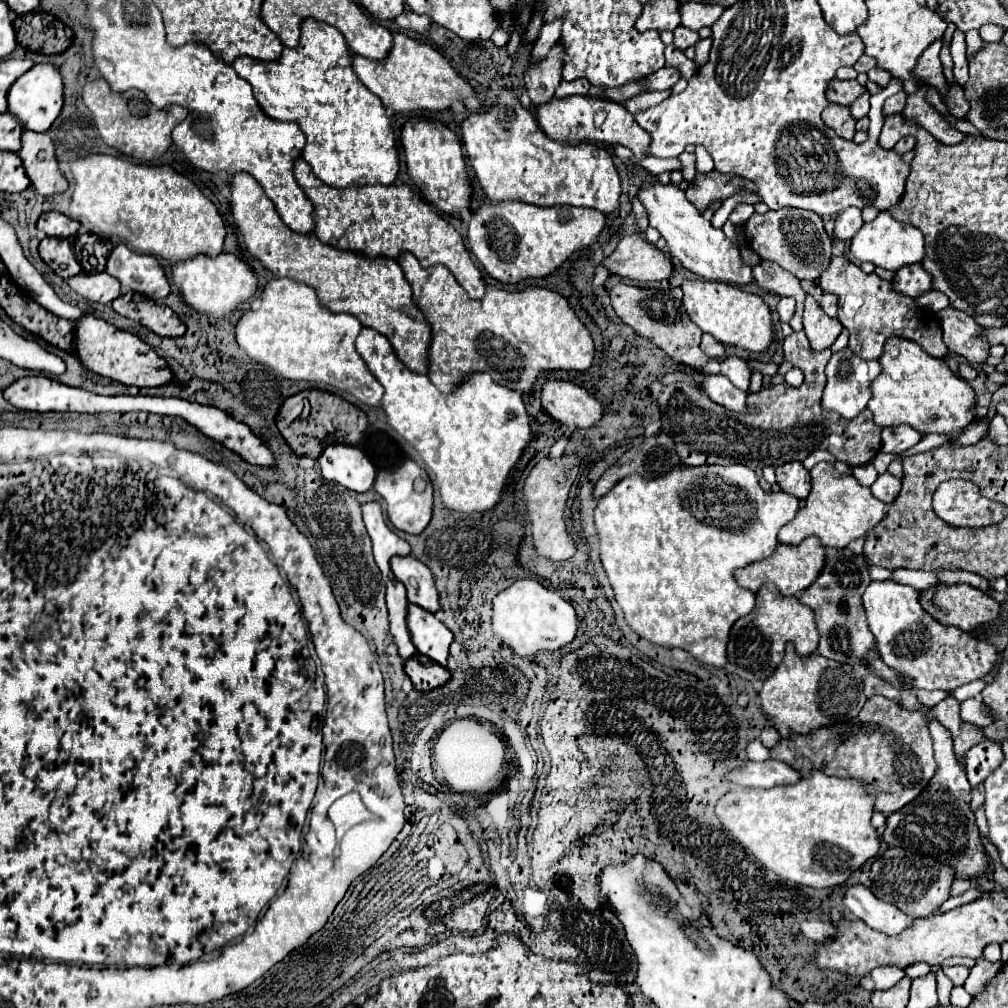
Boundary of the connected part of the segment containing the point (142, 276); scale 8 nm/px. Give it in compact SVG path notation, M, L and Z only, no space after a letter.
M124 243L112 249L106 263L106 273L116 277L122 287L142 293L154 301L164 299L170 293L168 279L156 257L136 253Z

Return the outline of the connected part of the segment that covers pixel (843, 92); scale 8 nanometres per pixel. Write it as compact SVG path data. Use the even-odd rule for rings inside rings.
M832 79L828 83L826 89L826 97L828 101L840 103L840 105L850 105L852 101L858 99L858 95L862 95L866 91L866 87L862 87L856 79L854 81L842 81L842 79Z

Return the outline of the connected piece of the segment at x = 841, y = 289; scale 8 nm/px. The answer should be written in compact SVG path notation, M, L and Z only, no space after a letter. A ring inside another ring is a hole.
M844 255L832 257L828 269L824 271L824 275L820 275L818 285L822 291L840 295L842 309L838 311L838 321L850 331L848 345L862 359L878 359L884 341L892 335L916 341L926 353L938 359L942 359L948 353L948 347L944 347L942 341L942 329L936 315L920 307L914 309L914 299L908 299L906 295L894 291L892 283L880 279L876 273L866 275L858 265L850 263Z

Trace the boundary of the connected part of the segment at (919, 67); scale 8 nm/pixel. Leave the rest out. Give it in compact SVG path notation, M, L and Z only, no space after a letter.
M942 37L936 39L936 43L932 43L928 47L928 51L924 55L920 55L918 63L916 63L916 71L914 71L914 77L918 81L926 81L930 85L934 85L936 89L940 89L942 93L942 101L946 99L946 93L948 93L948 85L946 85L946 79L944 79L944 73L942 73L942 63L940 63L940 49L942 49Z

